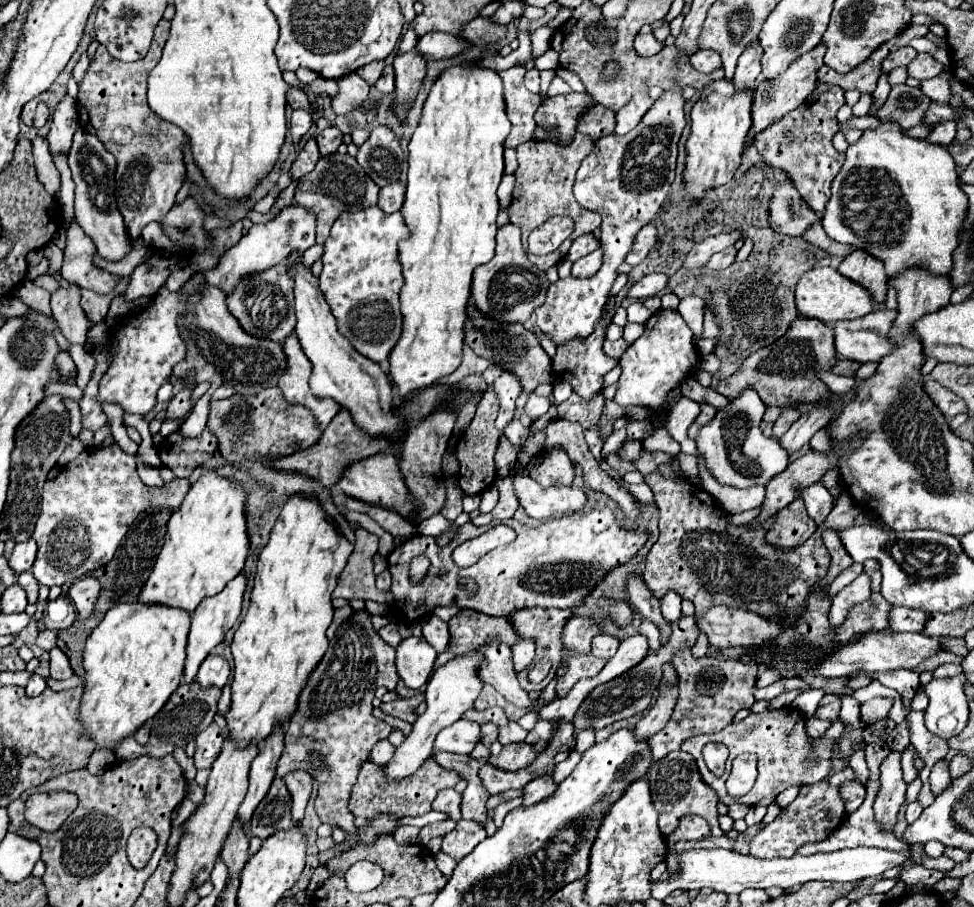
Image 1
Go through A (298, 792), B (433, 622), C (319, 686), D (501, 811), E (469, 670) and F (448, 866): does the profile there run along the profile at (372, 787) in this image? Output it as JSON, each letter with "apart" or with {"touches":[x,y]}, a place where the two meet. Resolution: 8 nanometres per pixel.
{"A":"apart","B":"apart","C":{"touches":[351,789]},"D":"apart","E":{"touches":[405,777]},"F":"apart"}

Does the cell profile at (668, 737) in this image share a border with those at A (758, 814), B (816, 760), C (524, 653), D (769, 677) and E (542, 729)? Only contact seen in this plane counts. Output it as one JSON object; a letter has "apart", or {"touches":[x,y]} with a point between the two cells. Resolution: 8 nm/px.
{"A":"apart","B":{"touches":[704,734]},"C":"apart","D":{"touches":[755,677]},"E":"apart"}

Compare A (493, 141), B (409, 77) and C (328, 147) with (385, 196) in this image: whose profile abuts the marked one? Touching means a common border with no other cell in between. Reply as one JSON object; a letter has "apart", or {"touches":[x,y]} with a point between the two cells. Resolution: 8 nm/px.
{"A":{"touches":[404,198]},"B":"apart","C":"apart"}

